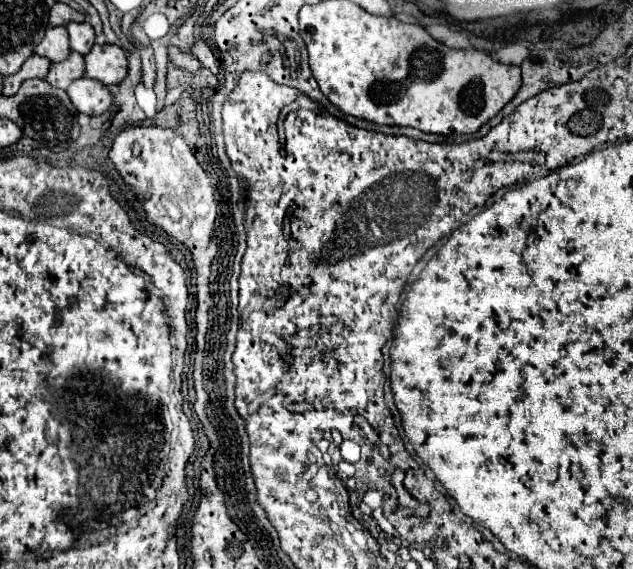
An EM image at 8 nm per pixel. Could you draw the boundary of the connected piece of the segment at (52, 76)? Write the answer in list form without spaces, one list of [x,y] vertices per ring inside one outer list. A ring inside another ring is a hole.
[[[70,52],[66,60],[50,66],[46,82],[54,88],[66,88],[72,80],[78,80],[82,76],[84,76],[84,58],[76,52]]]

